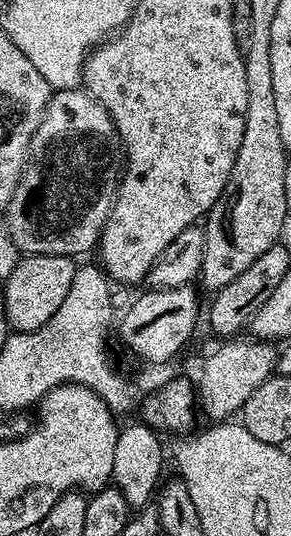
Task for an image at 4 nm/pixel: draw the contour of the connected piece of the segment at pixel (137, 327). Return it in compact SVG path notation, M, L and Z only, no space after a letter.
M194 285L181 288L148 289L117 322L119 338L127 345L131 354L136 354L143 362L167 362L183 350L183 345L191 338L195 325L201 322L201 306L195 295Z

